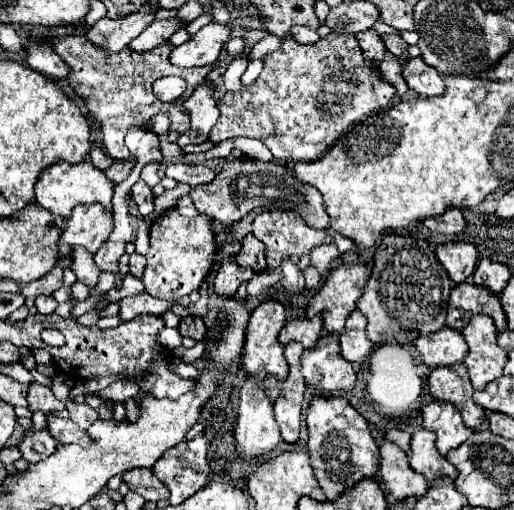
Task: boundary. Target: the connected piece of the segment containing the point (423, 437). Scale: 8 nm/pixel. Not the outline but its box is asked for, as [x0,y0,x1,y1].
[408,428,458,484]

